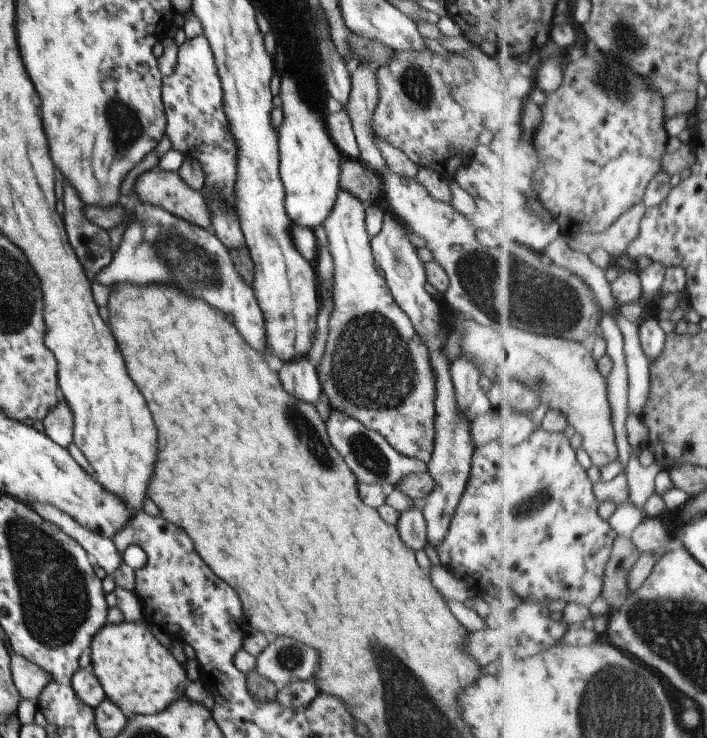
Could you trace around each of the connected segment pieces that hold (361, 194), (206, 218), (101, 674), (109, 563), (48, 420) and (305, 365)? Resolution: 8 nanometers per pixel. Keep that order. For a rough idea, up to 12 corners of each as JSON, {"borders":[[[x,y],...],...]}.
{"borders":[[[343,158],[339,188],[382,203],[383,180],[360,160]],[[158,166],[134,184],[138,200],[212,231],[201,191]],[[146,622],[106,623],[90,666],[126,715],[156,714],[190,683]],[[33,502],[42,518],[76,540],[108,576],[123,558],[111,538],[84,528],[51,504]],[[64,398],[44,416],[46,436],[68,448],[74,418]],[[309,356],[276,366],[284,390],[316,404],[322,388]]]}

